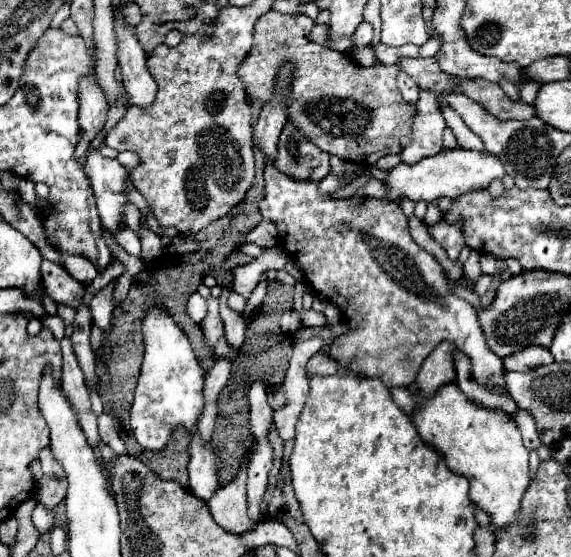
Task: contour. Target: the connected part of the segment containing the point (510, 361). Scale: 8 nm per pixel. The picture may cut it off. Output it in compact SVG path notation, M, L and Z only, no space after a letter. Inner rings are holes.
M528 346L528 348L504 358L504 368L510 372L528 372L528 370L534 370L538 366L552 364L552 362L554 362L554 358L552 358L548 348Z

